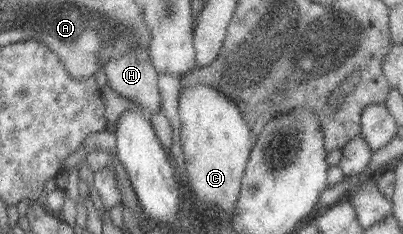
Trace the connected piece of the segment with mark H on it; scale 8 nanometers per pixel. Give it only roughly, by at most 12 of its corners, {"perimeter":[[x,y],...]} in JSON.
{"perimeter":[[147,49],[102,65],[106,84],[148,116],[160,111]]}

